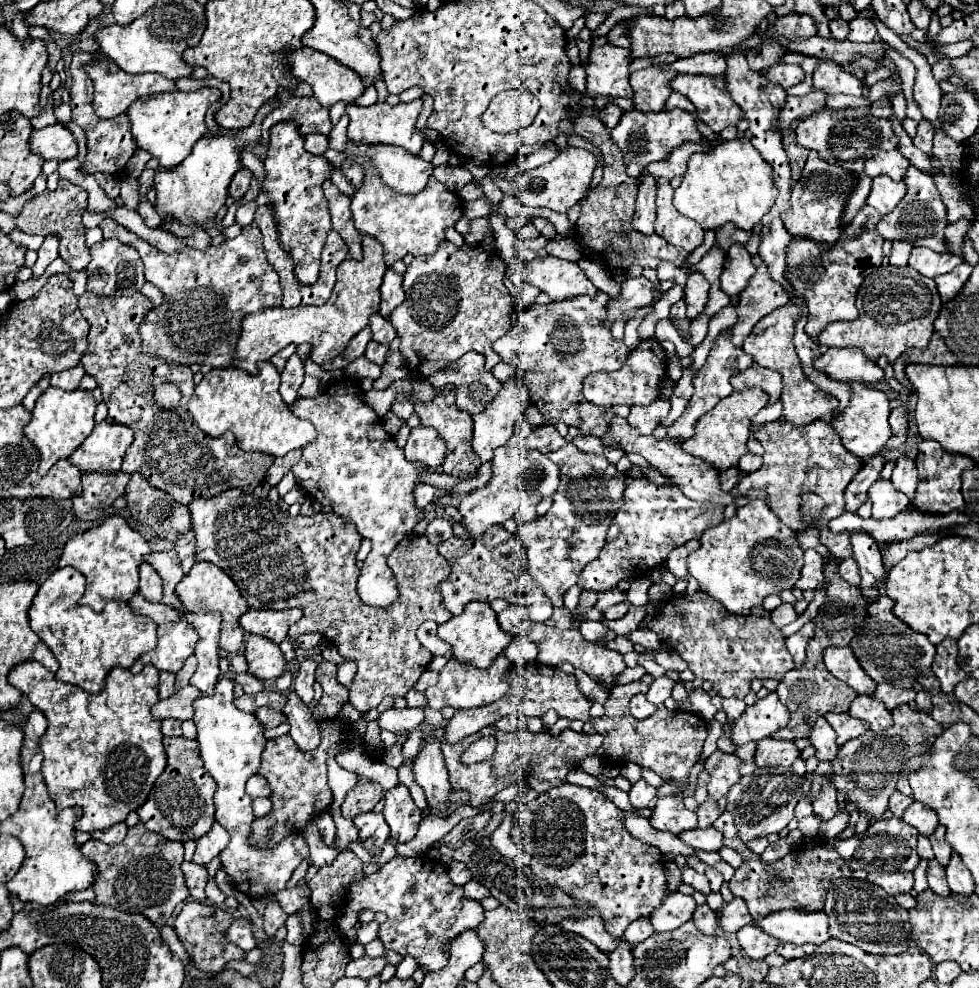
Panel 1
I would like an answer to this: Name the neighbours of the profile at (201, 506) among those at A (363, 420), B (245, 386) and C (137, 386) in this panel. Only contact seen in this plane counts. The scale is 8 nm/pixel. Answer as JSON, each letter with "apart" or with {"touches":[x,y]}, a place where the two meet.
{"A":{"touches":[394,576]},"B":"apart","C":{"touches":[220,492]}}

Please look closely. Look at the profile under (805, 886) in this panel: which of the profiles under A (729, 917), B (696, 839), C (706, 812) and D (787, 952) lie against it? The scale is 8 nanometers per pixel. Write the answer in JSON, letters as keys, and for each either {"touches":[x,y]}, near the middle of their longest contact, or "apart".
{"A":{"touches":[745,906]},"B":{"touches":[721,832]},"C":{"touches":[716,819]},"D":"apart"}

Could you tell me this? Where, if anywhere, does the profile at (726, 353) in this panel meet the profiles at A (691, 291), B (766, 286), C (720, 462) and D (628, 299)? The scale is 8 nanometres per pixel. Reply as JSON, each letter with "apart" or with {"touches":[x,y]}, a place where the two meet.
{"A":"apart","B":{"touches":[732,340]},"C":{"touches":[704,414]},"D":"apart"}

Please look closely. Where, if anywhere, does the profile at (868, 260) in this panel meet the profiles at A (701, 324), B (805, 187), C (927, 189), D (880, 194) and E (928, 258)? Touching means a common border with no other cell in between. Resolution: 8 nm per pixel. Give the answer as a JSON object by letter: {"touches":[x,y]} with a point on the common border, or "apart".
{"A":"apart","B":{"touches":[818,242]},"C":{"touches":[878,230]},"D":{"touches":[875,208]},"E":"apart"}

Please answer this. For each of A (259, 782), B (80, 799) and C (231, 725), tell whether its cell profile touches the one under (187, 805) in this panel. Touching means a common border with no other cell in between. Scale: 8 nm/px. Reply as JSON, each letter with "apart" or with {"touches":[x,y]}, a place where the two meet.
{"A":"apart","B":{"touches":[159,775]},"C":{"touches":[211,776]}}

